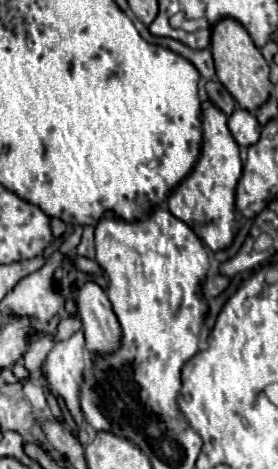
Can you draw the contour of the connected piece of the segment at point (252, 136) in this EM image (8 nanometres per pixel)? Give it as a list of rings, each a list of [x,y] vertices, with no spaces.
[[[236,108],[234,114],[228,118],[228,128],[230,128],[234,140],[244,148],[256,144],[260,138],[260,124],[258,124],[256,116],[242,108]]]

